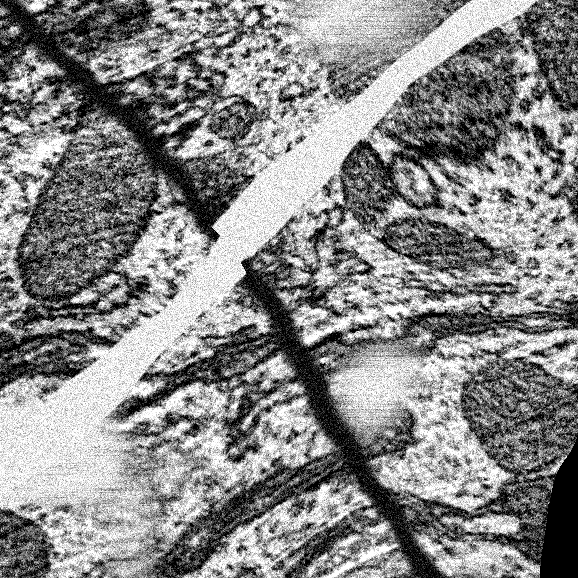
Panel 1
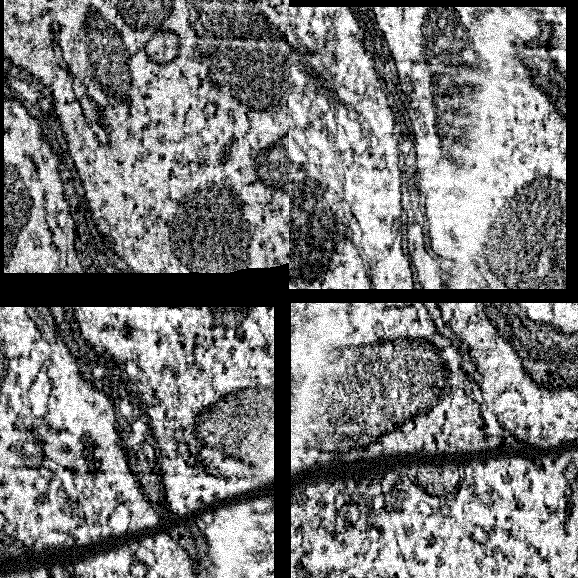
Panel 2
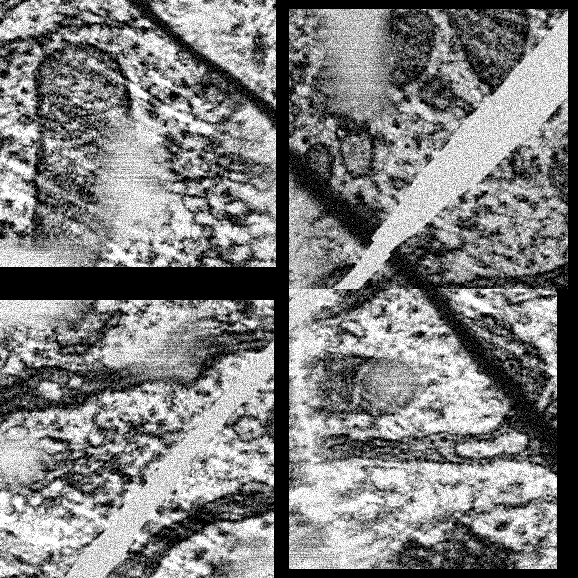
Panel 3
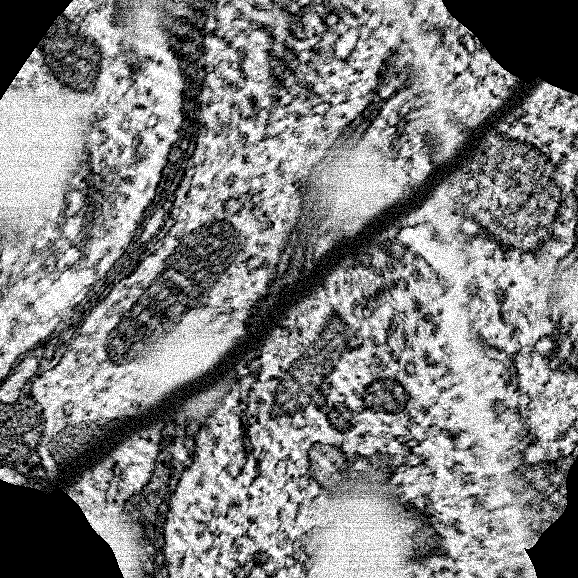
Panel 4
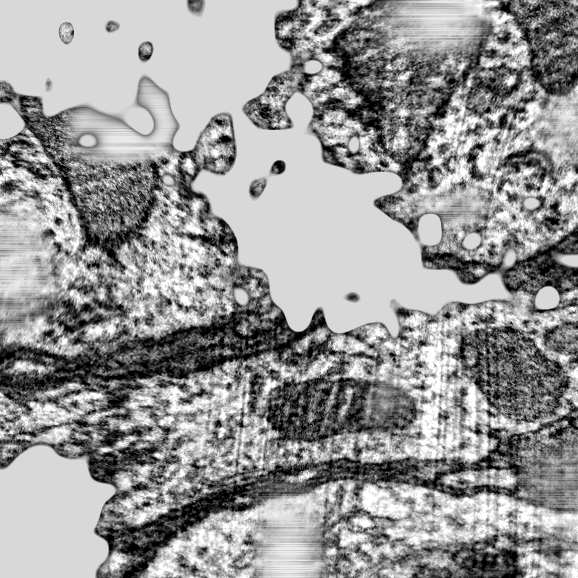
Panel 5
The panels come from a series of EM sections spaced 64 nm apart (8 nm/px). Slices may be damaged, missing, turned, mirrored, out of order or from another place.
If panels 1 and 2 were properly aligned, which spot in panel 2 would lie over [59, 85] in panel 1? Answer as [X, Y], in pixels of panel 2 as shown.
[426, 324]

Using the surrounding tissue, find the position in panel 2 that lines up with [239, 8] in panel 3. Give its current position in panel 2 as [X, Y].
[534, 498]

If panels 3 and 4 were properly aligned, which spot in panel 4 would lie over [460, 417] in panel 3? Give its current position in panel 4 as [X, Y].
[57, 383]

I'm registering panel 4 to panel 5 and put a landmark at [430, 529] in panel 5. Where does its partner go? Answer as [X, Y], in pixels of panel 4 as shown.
[9, 310]

